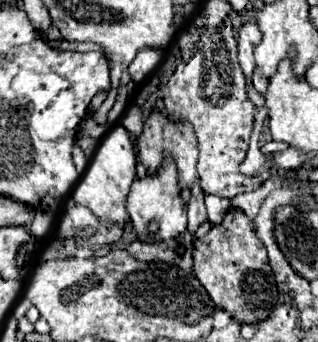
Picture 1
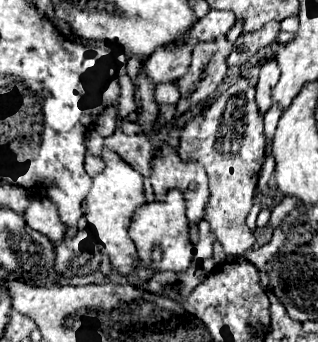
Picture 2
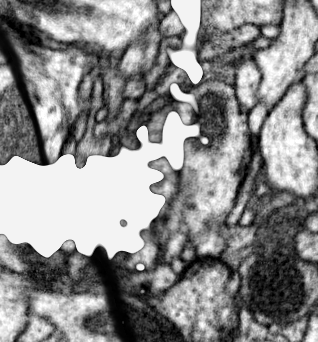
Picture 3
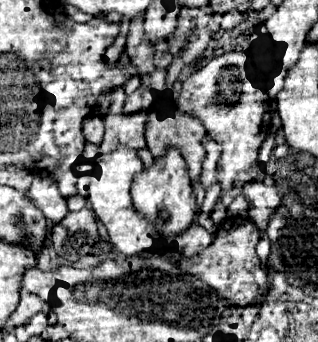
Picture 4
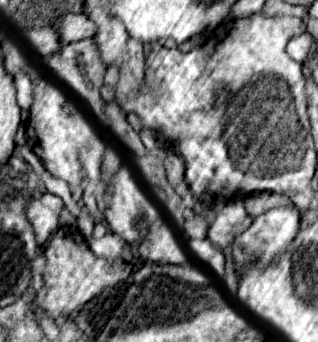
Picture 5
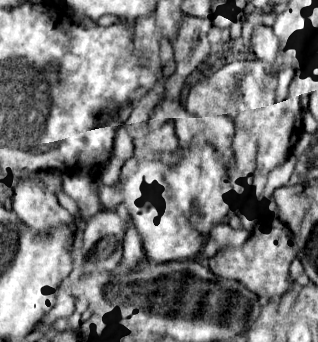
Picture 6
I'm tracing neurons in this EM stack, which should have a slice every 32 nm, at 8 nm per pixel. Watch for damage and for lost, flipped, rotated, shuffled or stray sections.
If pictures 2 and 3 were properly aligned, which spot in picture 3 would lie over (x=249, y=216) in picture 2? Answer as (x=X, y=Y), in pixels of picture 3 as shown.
(x=229, y=216)

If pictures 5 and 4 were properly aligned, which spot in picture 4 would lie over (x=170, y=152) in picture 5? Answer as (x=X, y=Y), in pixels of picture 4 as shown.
(x=96, y=116)

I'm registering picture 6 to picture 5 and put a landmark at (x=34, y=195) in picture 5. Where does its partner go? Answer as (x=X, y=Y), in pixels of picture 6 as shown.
(x=302, y=186)

